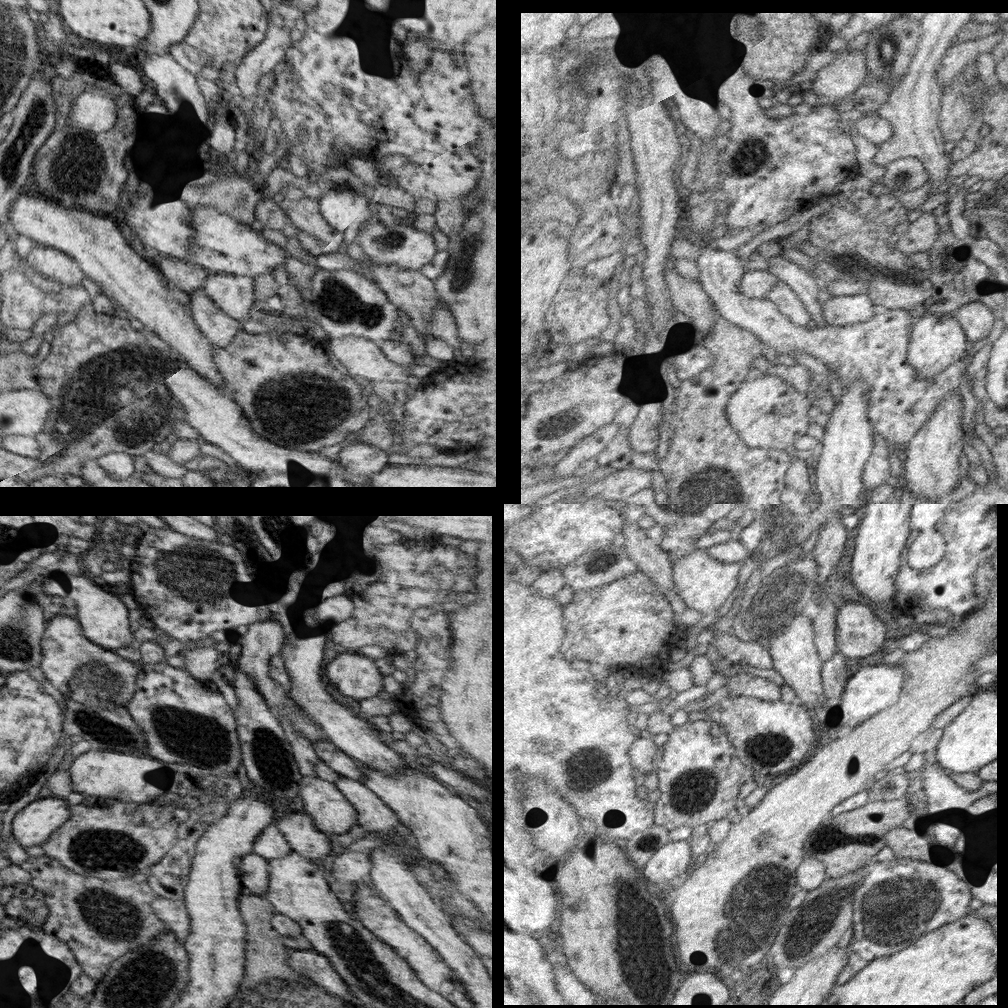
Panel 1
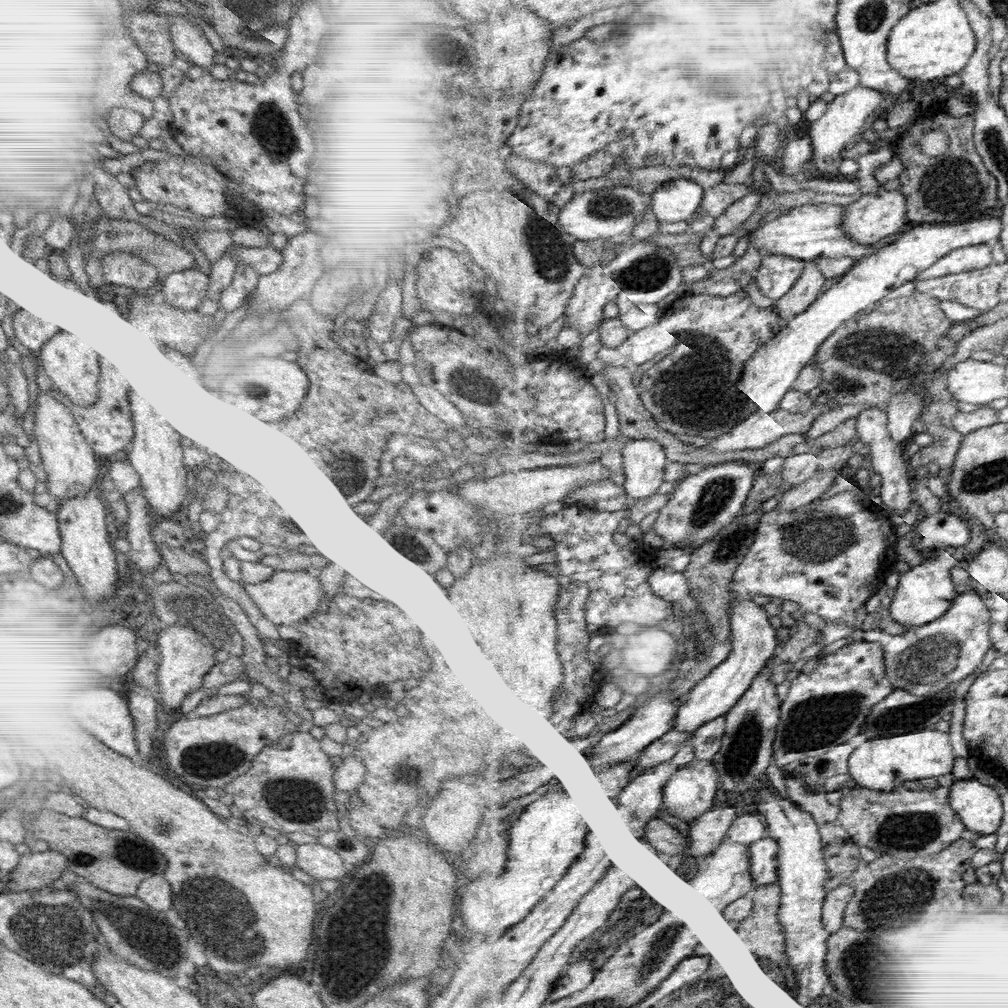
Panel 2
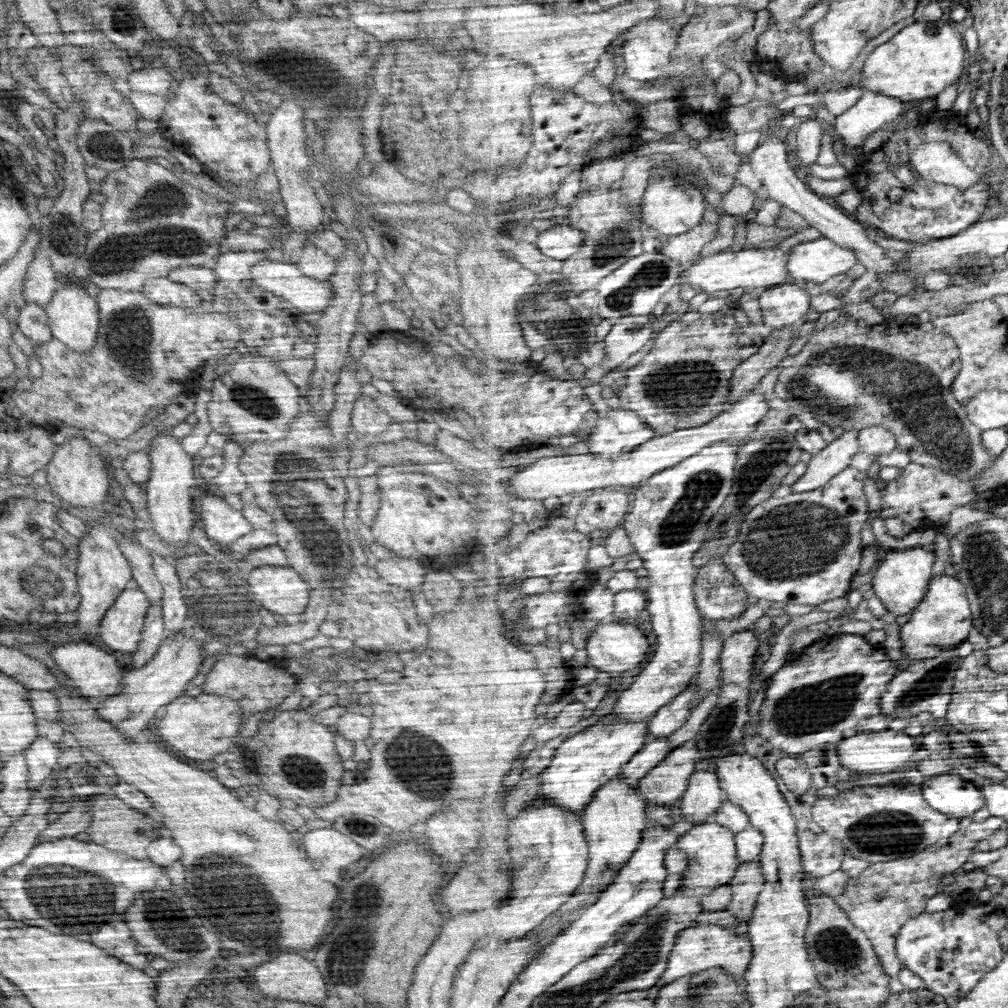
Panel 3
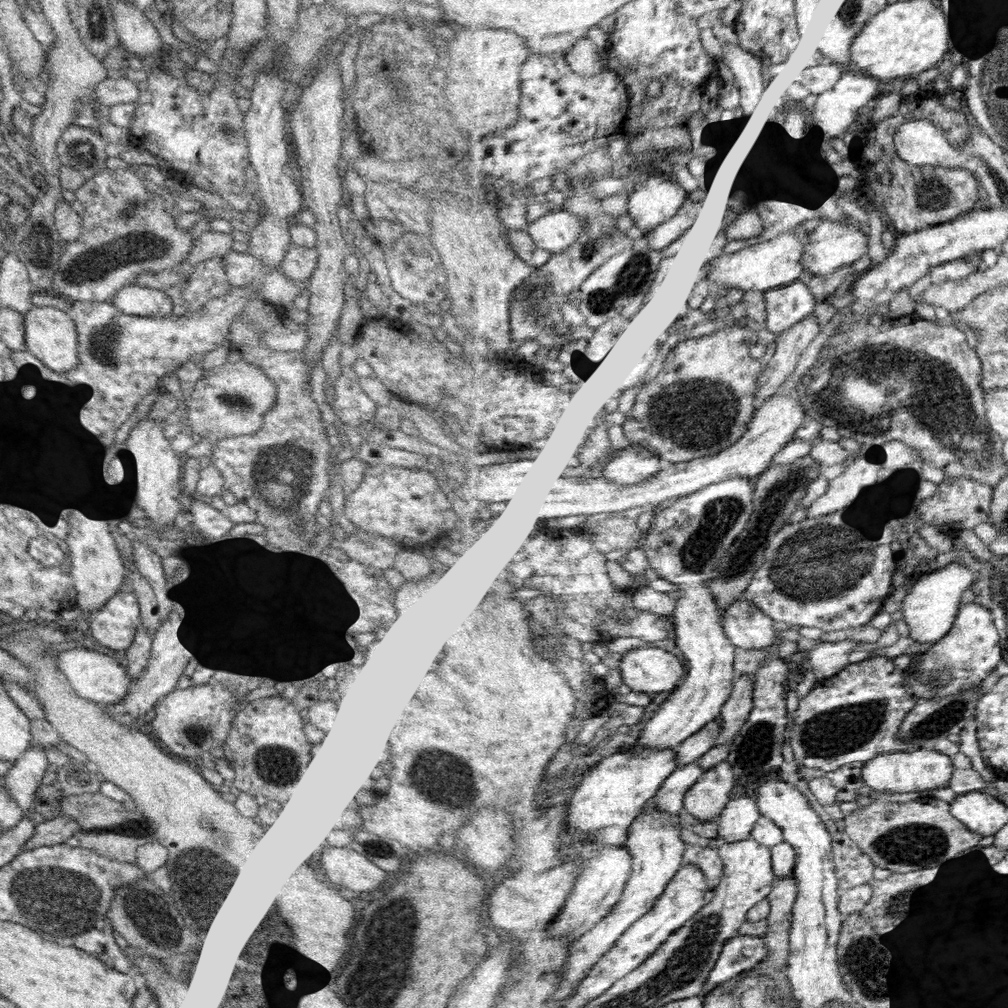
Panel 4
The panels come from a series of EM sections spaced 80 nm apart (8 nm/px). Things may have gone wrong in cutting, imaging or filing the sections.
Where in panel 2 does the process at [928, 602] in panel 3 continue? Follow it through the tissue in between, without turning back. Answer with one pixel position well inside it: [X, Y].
[926, 660]

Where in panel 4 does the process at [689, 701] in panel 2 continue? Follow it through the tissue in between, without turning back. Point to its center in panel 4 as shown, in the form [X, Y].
[748, 626]

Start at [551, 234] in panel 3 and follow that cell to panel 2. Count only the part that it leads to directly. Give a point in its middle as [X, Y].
[601, 214]

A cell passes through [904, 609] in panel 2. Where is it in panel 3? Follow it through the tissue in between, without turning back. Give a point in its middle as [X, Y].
[902, 580]

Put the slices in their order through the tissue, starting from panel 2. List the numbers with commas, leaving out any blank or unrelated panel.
2, 1, 4, 3

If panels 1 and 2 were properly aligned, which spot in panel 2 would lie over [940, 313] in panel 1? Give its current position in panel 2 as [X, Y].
[94, 293]

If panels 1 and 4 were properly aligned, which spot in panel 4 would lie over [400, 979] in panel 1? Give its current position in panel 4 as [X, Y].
[659, 965]

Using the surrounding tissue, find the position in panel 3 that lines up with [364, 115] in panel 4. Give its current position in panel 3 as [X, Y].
[389, 137]

